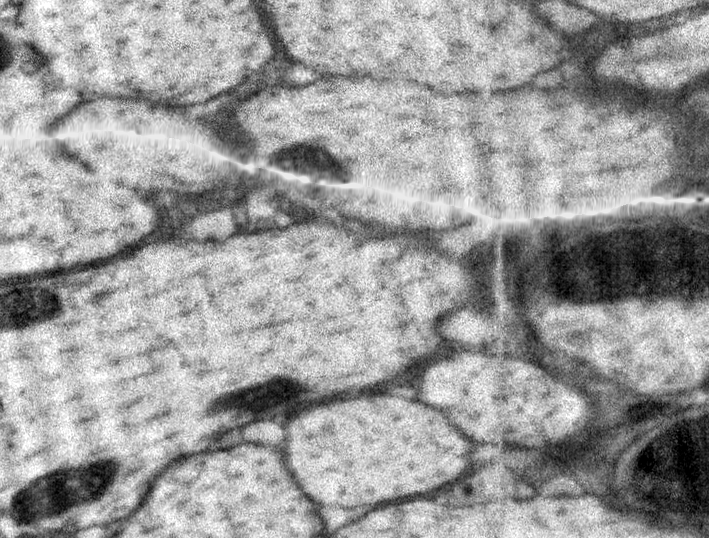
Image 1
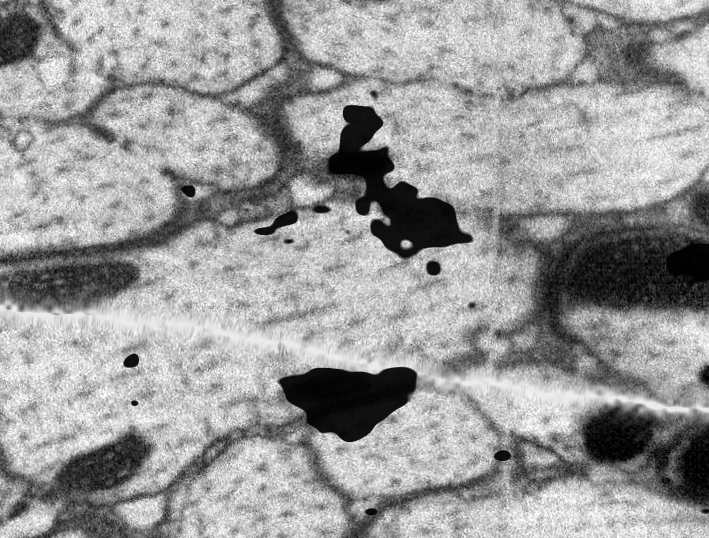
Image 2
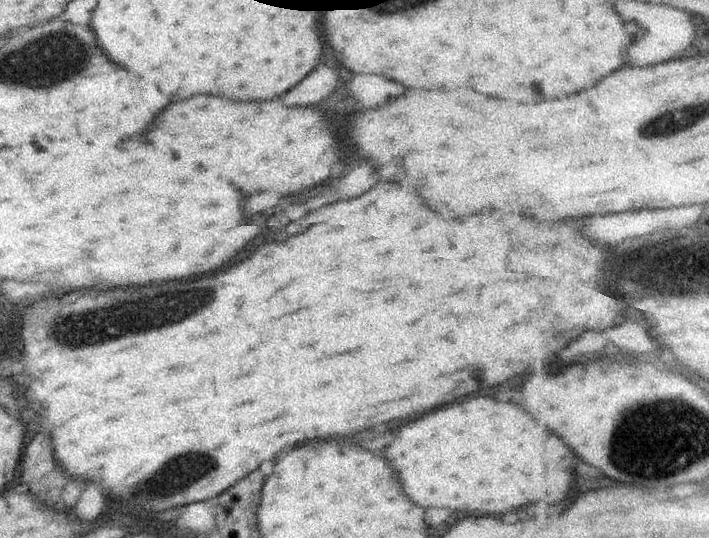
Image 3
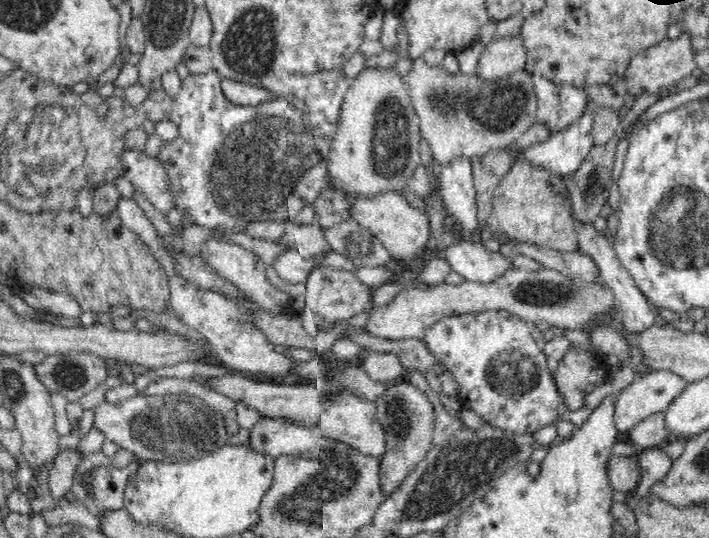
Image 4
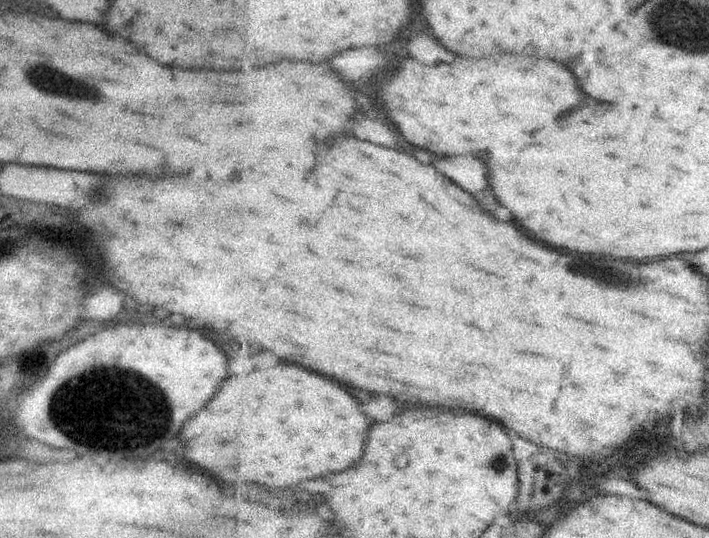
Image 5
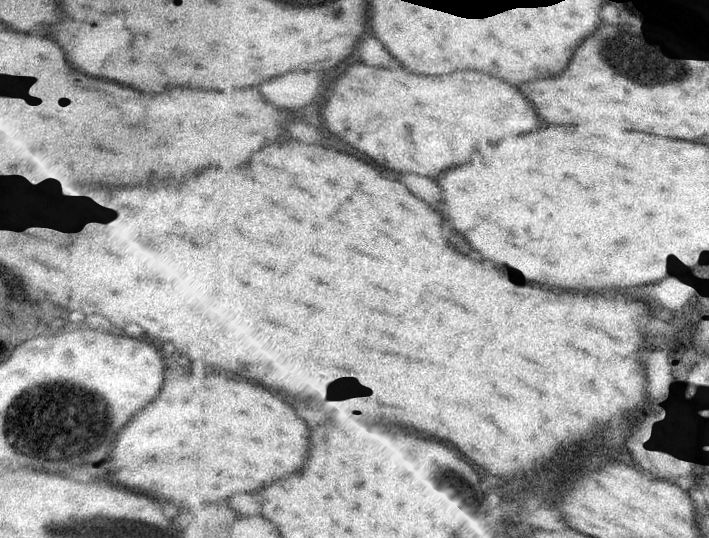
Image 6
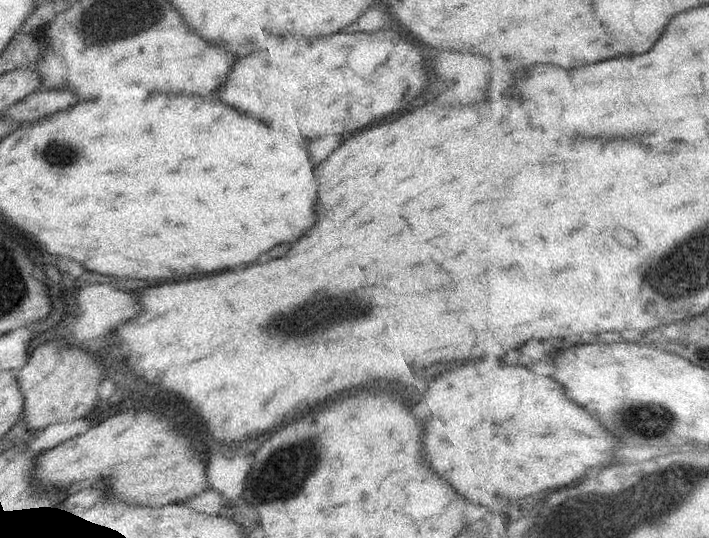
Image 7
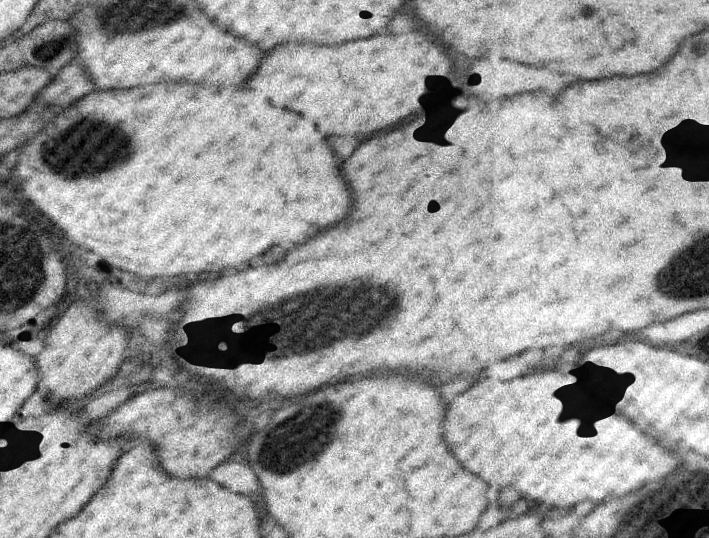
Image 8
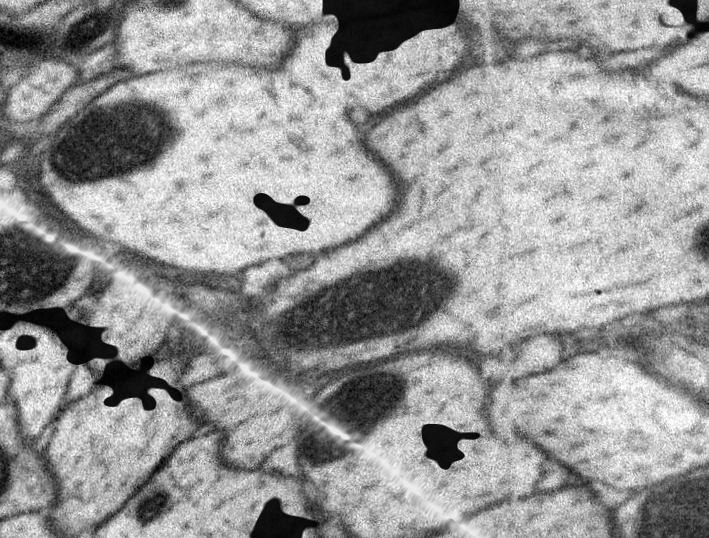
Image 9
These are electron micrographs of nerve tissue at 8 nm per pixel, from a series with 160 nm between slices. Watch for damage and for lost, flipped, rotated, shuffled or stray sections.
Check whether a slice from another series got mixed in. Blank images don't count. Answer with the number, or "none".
4

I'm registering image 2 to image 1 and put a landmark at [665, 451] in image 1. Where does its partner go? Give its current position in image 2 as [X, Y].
[670, 449]

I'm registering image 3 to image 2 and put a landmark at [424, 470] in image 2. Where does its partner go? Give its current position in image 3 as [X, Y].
[463, 488]

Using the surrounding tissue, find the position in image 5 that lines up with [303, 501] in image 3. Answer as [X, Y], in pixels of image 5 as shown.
[479, 471]

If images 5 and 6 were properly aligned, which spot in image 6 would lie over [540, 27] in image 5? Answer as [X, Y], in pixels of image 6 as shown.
[520, 60]

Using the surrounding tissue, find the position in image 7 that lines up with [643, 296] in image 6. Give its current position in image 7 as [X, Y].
[74, 280]

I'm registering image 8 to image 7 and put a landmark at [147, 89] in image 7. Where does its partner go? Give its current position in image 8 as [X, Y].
[138, 89]

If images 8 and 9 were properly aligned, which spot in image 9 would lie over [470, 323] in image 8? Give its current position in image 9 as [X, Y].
[481, 315]

